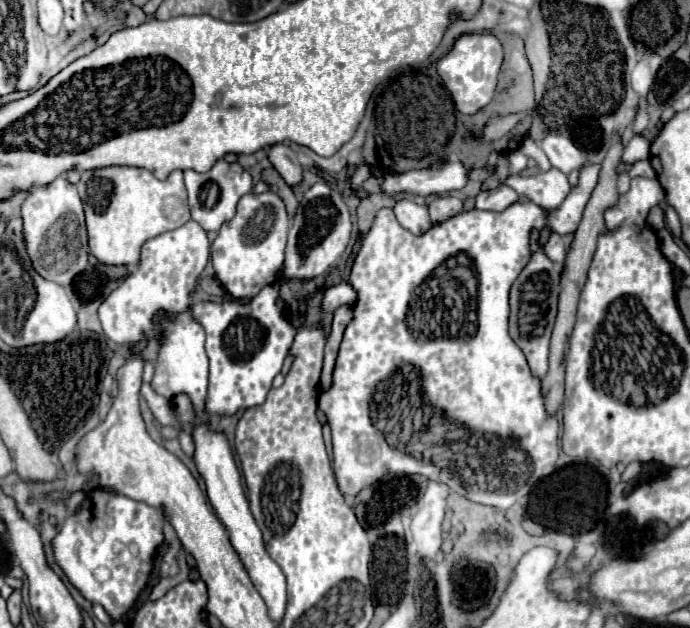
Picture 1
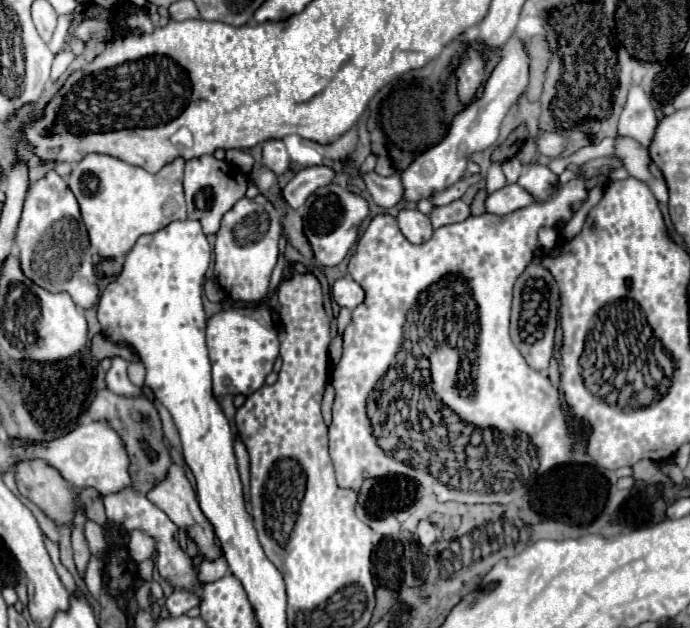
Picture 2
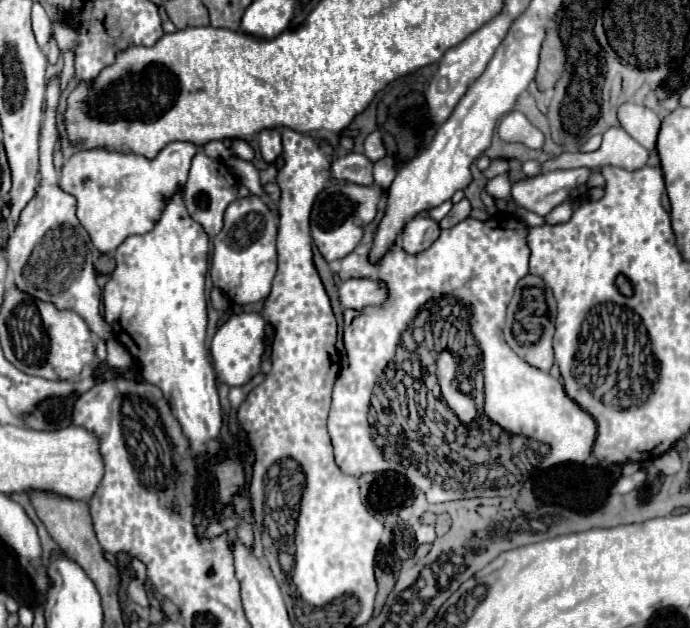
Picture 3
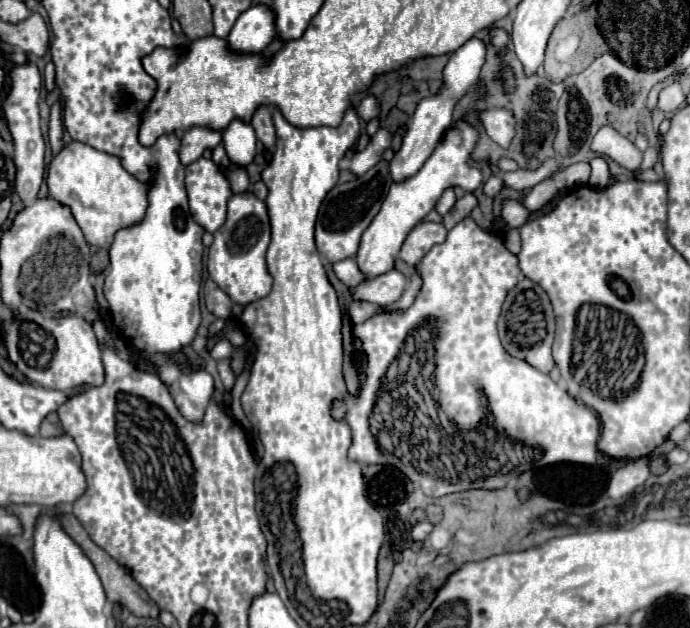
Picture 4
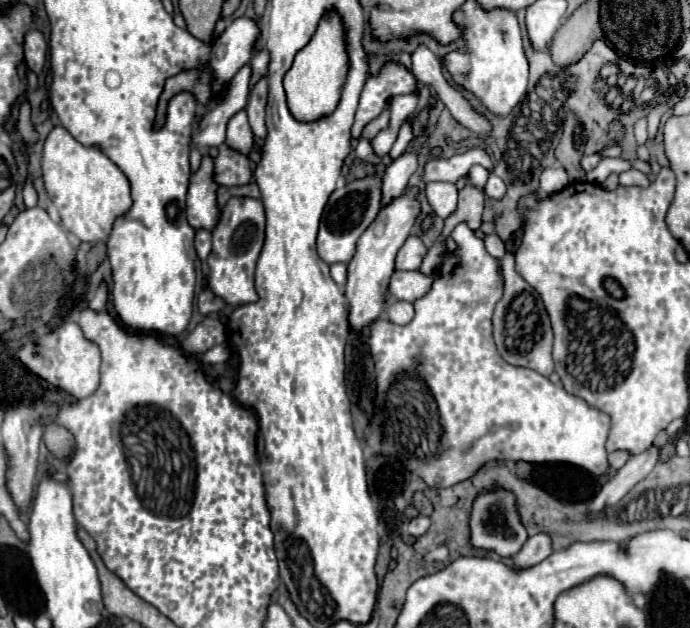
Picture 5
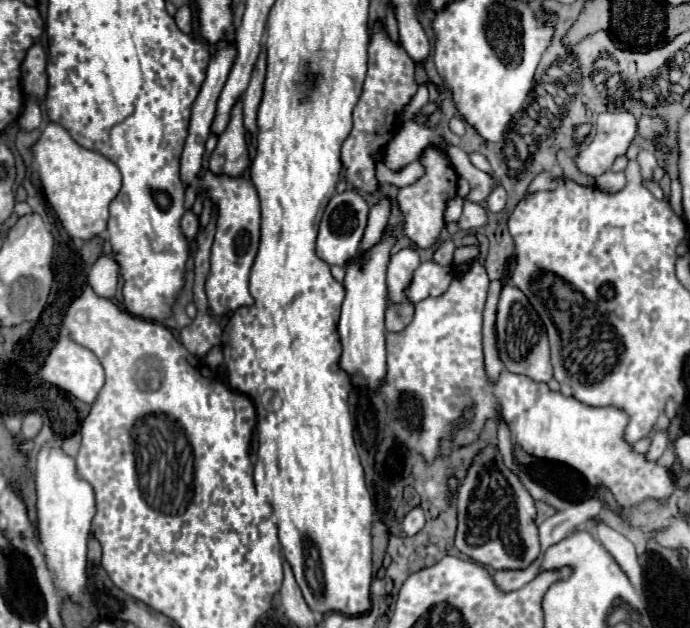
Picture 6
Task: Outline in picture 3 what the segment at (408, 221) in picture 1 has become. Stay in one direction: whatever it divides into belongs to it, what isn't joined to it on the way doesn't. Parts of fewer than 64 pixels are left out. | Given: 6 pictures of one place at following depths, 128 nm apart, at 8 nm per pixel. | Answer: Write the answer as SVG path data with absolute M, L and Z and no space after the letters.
M416 216L404 226L400 234L400 246L408 254L420 254L428 250L438 236L440 236L440 226L436 220L432 218L424 220L424 216Z

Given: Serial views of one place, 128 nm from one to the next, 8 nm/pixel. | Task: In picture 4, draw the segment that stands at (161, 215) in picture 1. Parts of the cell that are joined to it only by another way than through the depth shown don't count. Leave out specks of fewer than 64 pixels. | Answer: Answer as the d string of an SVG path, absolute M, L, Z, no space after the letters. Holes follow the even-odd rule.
M194 126L182 132L182 146L180 146L180 160L182 164L192 164L202 156L204 150L216 148L222 142L222 132L212 128ZM70 142L52 158L46 178L50 198L72 210L88 244L110 246L116 230L142 220L146 212L146 186L128 174L116 156L108 156L88 144Z

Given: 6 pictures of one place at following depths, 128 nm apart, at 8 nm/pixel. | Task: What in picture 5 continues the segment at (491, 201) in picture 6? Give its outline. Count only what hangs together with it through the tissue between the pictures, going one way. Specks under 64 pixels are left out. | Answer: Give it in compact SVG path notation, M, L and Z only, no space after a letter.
M490 174L490 176L488 176L488 182L486 182L486 186L484 186L484 192L486 192L486 196L492 198L492 200L502 200L504 194L506 194L506 184L504 184L504 180L498 178L496 174Z

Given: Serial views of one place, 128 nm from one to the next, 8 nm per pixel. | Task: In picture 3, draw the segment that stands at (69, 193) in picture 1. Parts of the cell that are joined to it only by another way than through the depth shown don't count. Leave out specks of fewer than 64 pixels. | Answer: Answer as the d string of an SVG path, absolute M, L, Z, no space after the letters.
M58 78L46 88L46 114L40 130L40 186L34 198L28 202L20 220L6 244L6 262L12 270L14 284L18 290L42 300L52 302L56 308L72 308L80 314L90 330L108 340L112 336L110 324L100 314L100 288L96 284L96 272L90 262L92 244L76 218L76 198L58 188L58 172L52 164L56 130L56 108L58 108Z

